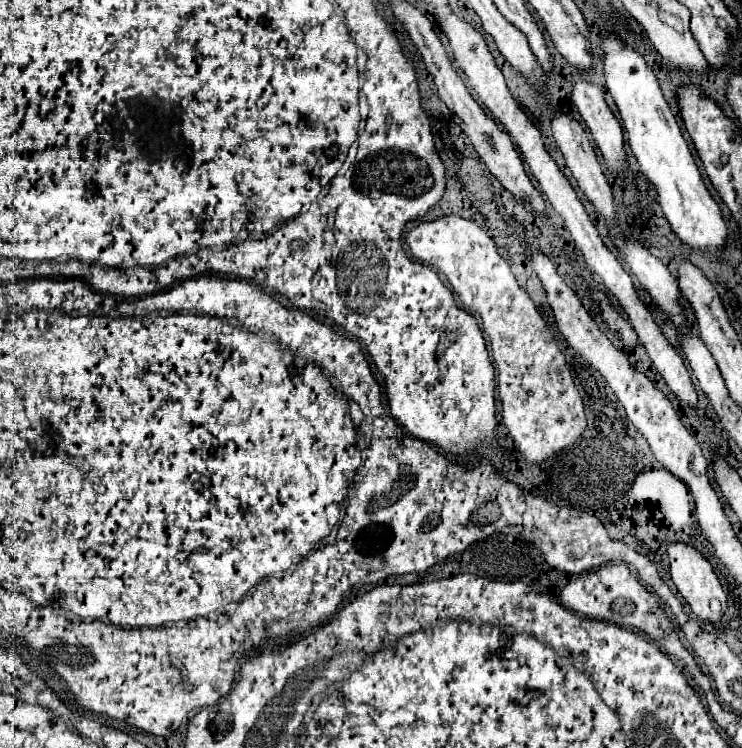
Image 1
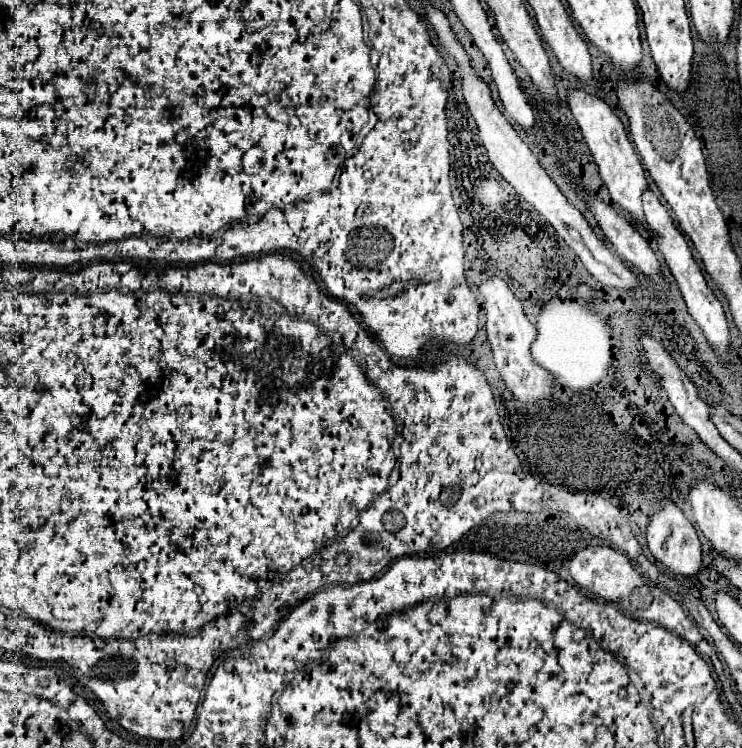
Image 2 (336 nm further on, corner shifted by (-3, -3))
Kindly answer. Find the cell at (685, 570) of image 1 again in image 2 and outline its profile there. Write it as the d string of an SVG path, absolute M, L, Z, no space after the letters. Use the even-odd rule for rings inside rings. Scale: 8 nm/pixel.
M667 497L661 501L659 511L655 511L649 517L647 545L649 545L649 551L653 553L653 557L657 561L661 561L673 575L693 577L701 569L701 543L699 543L697 531L687 521L687 517L683 515L683 511L671 499L667 499Z

